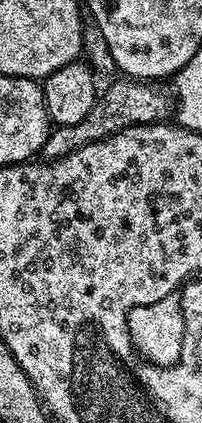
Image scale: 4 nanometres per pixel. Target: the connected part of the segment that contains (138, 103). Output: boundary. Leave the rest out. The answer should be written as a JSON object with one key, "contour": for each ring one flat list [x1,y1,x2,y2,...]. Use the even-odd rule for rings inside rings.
{"contour":[[127,76,114,81,102,90,97,97,94,108,86,112,85,118,78,124,52,126,42,151,45,159,70,156,70,152,79,146,94,144,103,138,114,136,131,126,147,126,153,122,165,121,174,110,174,94,171,89,163,90,163,85,152,80,133,80]]}

